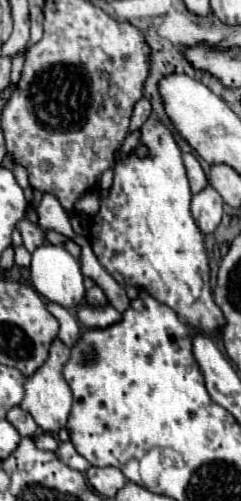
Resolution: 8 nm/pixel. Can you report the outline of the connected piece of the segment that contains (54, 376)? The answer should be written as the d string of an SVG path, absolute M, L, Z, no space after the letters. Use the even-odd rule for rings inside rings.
M54 338L52 346L50 346L48 360L32 376L26 378L26 382L24 382L26 394L24 394L24 400L20 404L24 410L28 410L32 414L32 418L36 420L36 424L42 430L54 432L54 434L58 434L58 430L66 426L66 420L68 420L68 414L70 414L70 406L72 406L70 386L62 378L62 366L66 364L68 356L70 356L70 348L60 338Z

